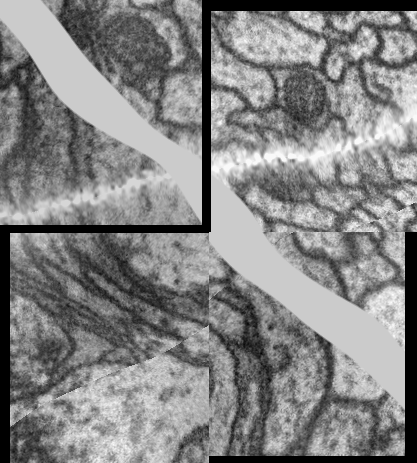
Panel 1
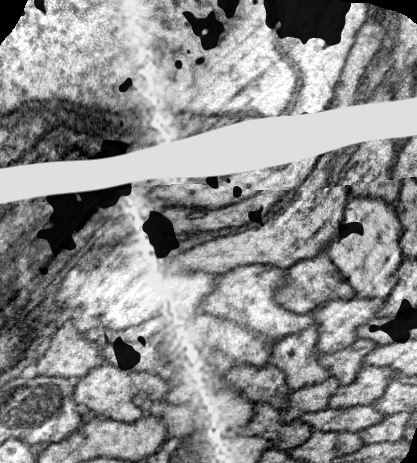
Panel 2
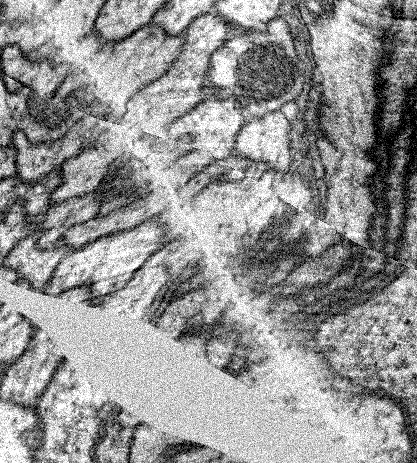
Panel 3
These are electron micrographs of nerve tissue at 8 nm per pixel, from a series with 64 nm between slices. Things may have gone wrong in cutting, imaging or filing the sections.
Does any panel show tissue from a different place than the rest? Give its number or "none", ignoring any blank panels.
none

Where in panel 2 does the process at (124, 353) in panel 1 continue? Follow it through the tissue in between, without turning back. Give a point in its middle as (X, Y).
(196, 124)

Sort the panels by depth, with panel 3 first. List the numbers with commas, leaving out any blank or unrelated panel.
3, 2, 1

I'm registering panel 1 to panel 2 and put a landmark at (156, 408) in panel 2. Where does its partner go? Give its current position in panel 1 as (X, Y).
(250, 114)

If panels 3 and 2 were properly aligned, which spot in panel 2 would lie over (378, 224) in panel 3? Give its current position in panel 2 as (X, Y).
(11, 222)

